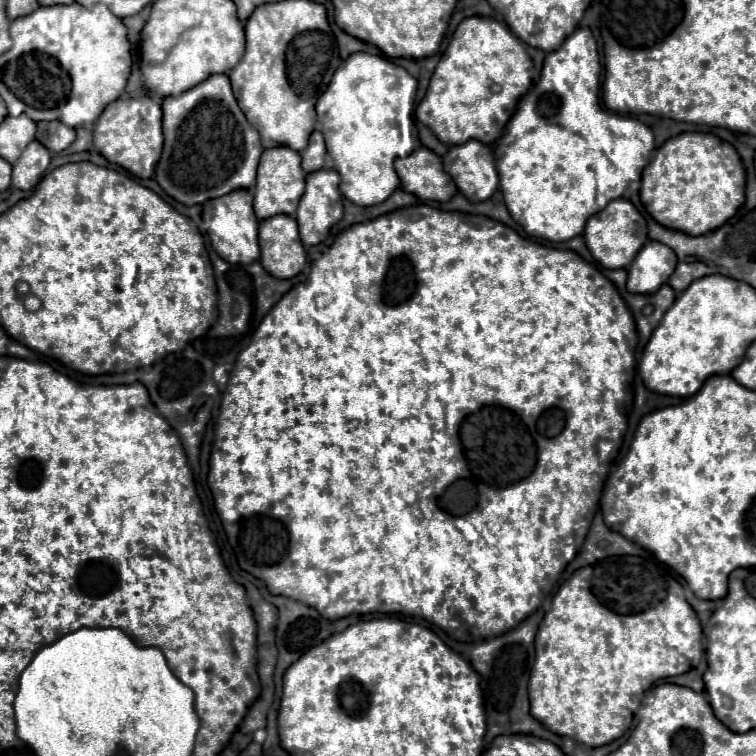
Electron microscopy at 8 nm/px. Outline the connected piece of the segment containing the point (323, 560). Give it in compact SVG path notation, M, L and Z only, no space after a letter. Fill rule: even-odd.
M412 205L412 207L396 209L378 219L348 227L346 231L338 233L332 247L320 259L312 263L308 279L304 283L298 283L294 289L290 289L262 319L262 323L252 335L250 345L238 355L234 371L230 373L228 385L222 395L220 417L216 425L216 439L214 439L214 449L212 449L212 461L218 461L218 463L212 463L210 467L208 487L212 491L214 507L222 519L224 531L228 531L228 543L232 545L234 553L238 553L238 565L246 567L248 573L264 581L264 585L268 587L272 595L284 595L300 603L306 603L330 621L348 617L352 613L356 615L366 615L372 611L380 611L388 615L402 613L402 615L422 617L438 625L456 641L464 641L470 637L492 637L492 635L500 635L514 629L518 623L522 623L528 615L532 615L538 609L542 601L542 592L548 596L558 590L566 567L584 547L590 523L598 509L604 479L606 479L604 463L600 457L600 441L622 439L627 429L627 417L624 416L623 409L631 395L630 383L635 382L634 376L637 375L634 341L636 341L635 321L626 303L618 295L616 287L612 285L612 281L608 281L594 265L584 261L574 251L542 247L530 239L522 239L516 231L512 231L510 227L502 223L496 223L484 217L464 217L460 213L440 211L428 205Z

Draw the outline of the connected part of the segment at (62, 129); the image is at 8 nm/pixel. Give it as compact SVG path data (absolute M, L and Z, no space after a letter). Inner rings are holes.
M46 121L46 123L38 123L36 139L38 139L48 151L60 153L60 151L64 151L64 149L76 139L76 133L74 133L74 129L66 127L64 123Z

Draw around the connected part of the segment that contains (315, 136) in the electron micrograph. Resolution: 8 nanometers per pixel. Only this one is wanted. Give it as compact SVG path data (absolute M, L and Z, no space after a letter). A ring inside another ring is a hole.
M314 131L310 137L310 143L304 151L300 151L302 155L302 169L306 173L310 171L318 171L324 167L324 159L326 159L326 147L324 147L324 137L320 131Z

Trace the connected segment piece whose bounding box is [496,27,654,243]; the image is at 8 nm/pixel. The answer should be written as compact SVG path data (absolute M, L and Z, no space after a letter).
M576 29L560 49L546 55L540 81L520 99L514 119L510 119L502 139L496 143L496 169L504 203L512 219L520 223L530 237L558 243L580 235L586 219L602 211L610 199L618 199L632 181L638 181L650 161L654 151L652 131L638 119L610 113L600 105L600 71L598 47L590 29Z

